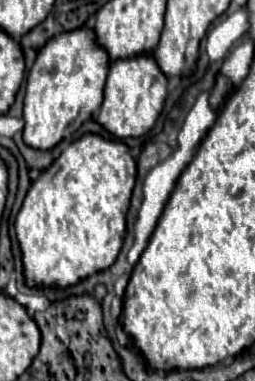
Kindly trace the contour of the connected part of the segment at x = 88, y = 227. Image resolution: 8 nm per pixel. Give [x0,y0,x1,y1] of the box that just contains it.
[16,133,136,287]

